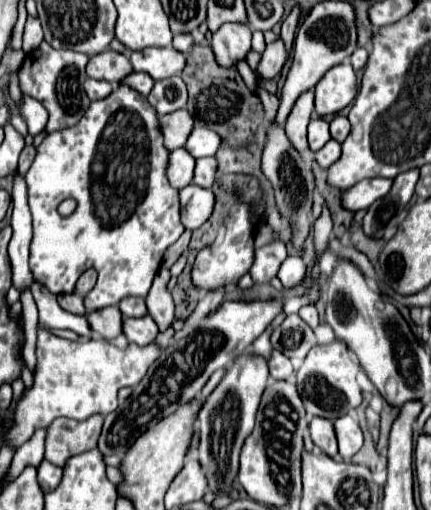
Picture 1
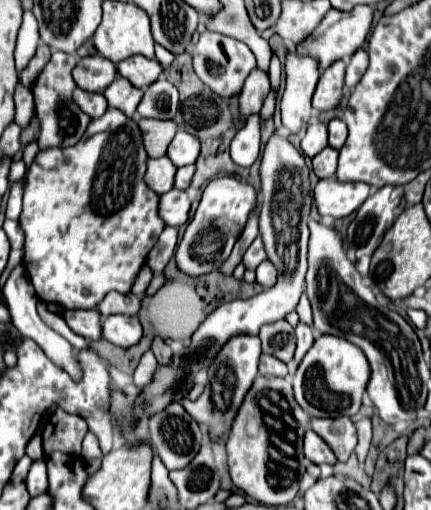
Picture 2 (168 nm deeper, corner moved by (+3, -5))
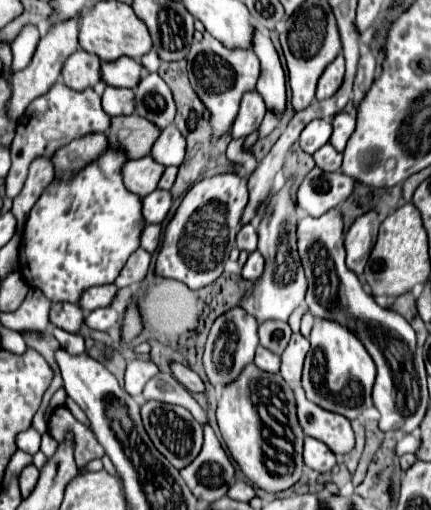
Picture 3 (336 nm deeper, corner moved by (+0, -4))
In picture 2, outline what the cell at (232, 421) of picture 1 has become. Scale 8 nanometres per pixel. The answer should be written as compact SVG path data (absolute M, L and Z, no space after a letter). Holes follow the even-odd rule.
M235 335L235 339L229 339L219 351L219 355L215 355L209 367L209 385L205 387L201 397L197 401L183 399L183 407L189 411L191 417L207 425L213 439L225 437L229 433L237 407L243 403L245 393L249 391L249 387L253 385L253 379L257 377L259 357L261 357L261 343L255 335Z

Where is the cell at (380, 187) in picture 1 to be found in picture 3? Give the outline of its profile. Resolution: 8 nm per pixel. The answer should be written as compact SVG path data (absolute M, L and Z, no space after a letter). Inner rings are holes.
M314 168L300 184L296 202L298 208L308 212L310 216L322 216L328 210L340 206L344 200L348 200L354 188L356 188L354 178L342 172L322 172Z

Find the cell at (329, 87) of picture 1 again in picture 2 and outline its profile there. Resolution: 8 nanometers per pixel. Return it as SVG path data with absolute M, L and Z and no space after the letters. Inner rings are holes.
M335 61L327 71L323 71L315 95L313 95L313 107L319 111L327 111L339 105L341 99L341 89L343 89L343 79L345 79L345 63Z

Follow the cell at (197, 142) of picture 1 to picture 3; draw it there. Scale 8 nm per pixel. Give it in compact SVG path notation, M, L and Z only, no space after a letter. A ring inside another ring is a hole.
M168 126L162 130L150 156L164 166L180 166L186 158L186 138L176 126Z

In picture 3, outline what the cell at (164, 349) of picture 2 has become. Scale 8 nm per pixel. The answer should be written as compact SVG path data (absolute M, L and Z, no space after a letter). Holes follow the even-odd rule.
M170 360L170 368L172 368L172 374L176 376L176 380L186 386L186 390L190 390L190 392L204 392L204 382L186 364L180 364L176 360Z

